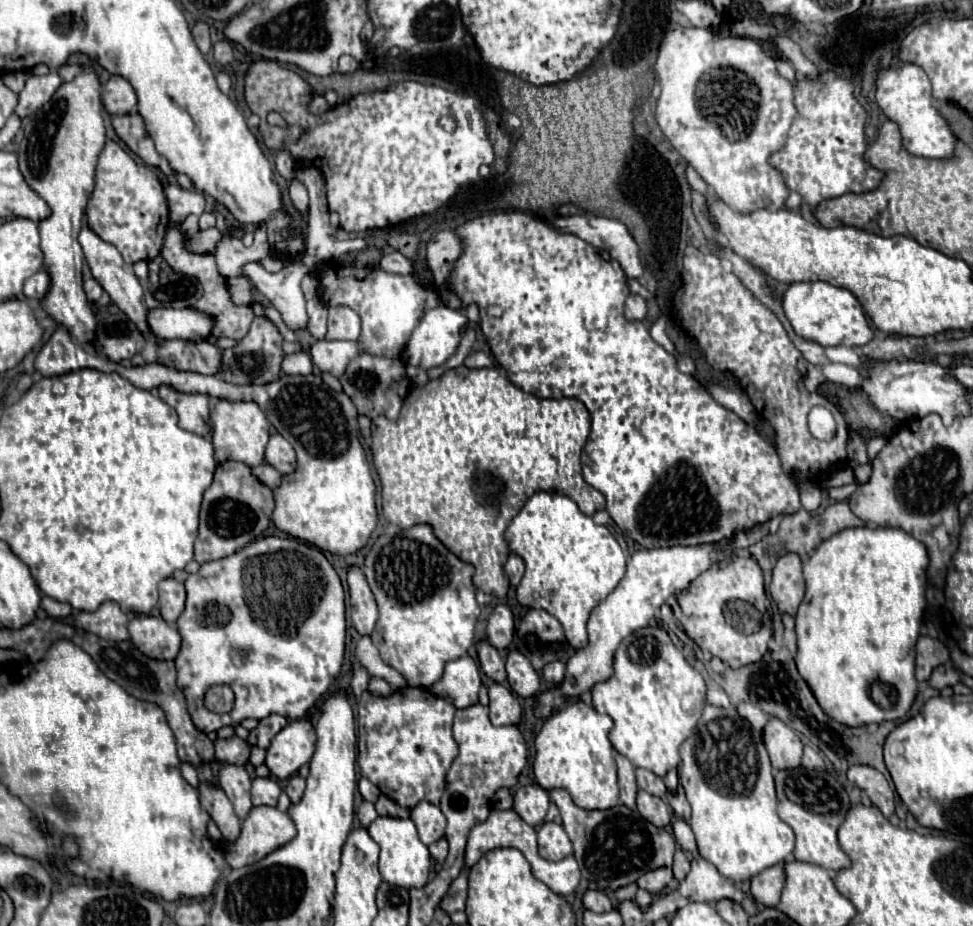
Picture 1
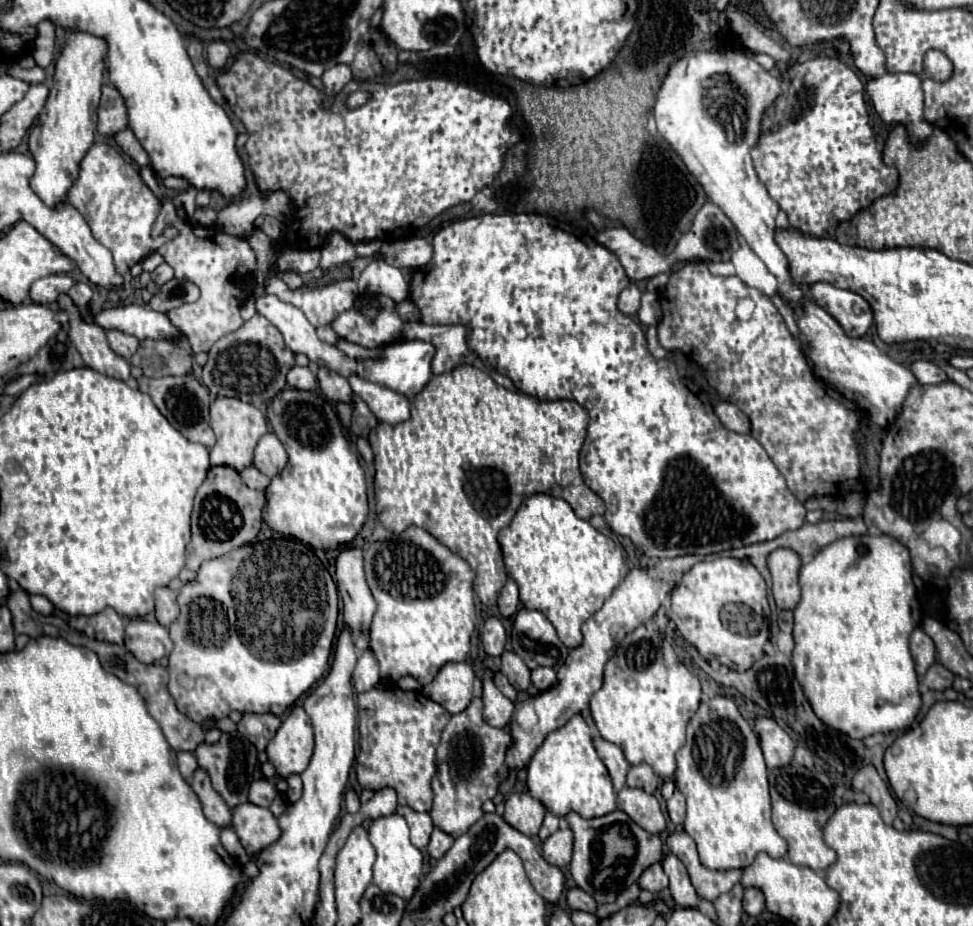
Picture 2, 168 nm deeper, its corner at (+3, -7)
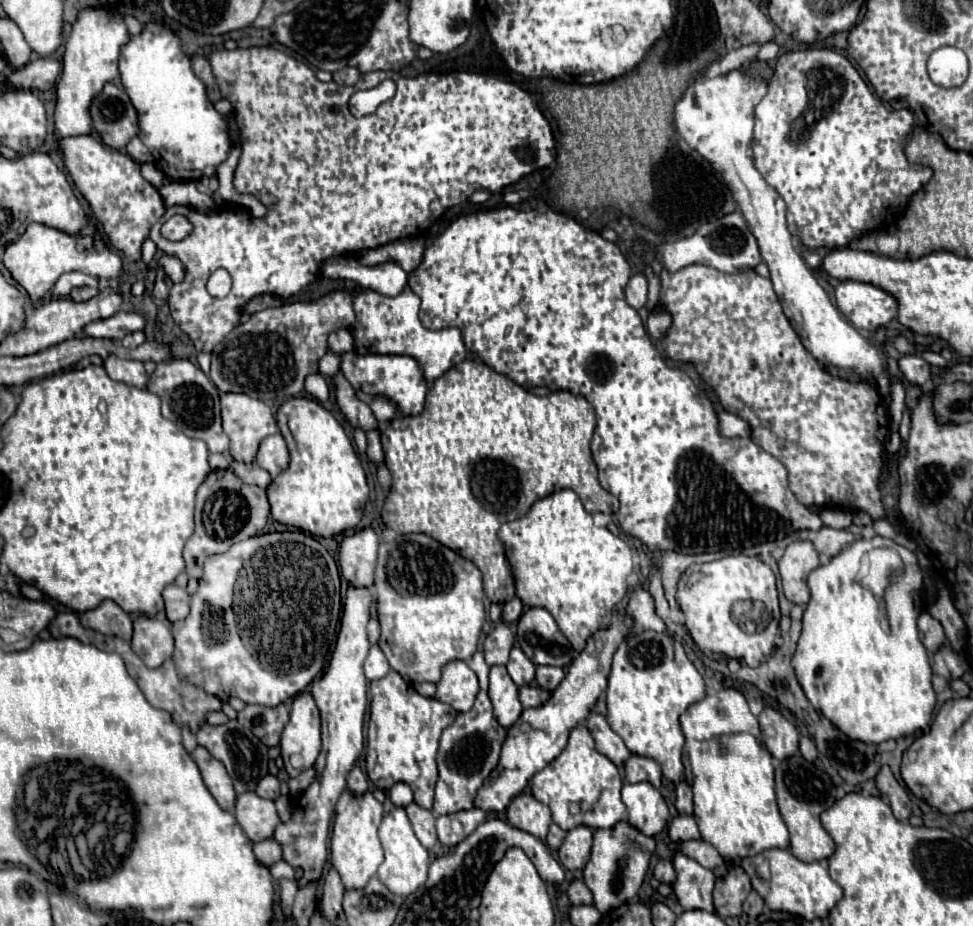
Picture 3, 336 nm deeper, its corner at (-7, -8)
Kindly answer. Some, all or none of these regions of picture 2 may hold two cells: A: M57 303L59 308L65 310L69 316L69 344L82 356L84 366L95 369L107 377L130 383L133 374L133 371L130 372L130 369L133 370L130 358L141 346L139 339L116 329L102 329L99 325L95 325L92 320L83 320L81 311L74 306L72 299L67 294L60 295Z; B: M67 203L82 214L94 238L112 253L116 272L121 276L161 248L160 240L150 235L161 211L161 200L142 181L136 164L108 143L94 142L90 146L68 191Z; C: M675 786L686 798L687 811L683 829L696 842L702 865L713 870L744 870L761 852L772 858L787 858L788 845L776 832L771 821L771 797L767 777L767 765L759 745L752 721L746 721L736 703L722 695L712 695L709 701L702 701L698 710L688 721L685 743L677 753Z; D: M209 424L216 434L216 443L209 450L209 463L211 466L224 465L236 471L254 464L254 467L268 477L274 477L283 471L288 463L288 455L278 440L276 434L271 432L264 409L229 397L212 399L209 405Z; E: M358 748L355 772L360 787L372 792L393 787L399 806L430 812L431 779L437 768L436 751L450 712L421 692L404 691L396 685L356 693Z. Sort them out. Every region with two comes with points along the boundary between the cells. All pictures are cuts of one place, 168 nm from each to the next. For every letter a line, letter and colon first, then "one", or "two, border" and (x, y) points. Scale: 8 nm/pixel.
A: two, border (105, 330), (104, 334), (108, 345), (117, 354), (129, 360)
B: one
C: one
D: two, border (269, 430), (255, 445), (252, 454), (253, 463)
E: one

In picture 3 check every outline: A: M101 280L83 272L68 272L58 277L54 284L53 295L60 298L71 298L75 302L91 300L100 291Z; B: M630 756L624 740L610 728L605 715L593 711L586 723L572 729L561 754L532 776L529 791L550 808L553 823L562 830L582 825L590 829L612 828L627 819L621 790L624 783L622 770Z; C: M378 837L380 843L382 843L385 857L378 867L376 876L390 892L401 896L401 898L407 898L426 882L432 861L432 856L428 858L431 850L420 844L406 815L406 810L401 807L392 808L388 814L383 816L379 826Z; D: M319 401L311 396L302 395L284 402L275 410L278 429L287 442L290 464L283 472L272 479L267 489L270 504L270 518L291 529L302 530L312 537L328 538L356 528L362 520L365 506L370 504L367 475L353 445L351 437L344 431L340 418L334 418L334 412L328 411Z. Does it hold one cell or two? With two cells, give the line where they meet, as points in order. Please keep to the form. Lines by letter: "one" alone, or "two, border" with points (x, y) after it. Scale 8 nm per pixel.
A: two, border (99, 288), (87, 285), (77, 286), (69, 293), (69, 296)
B: two, border (586, 723), (587, 730), (594, 740), (594, 746), (621, 770)
C: one
D: one

